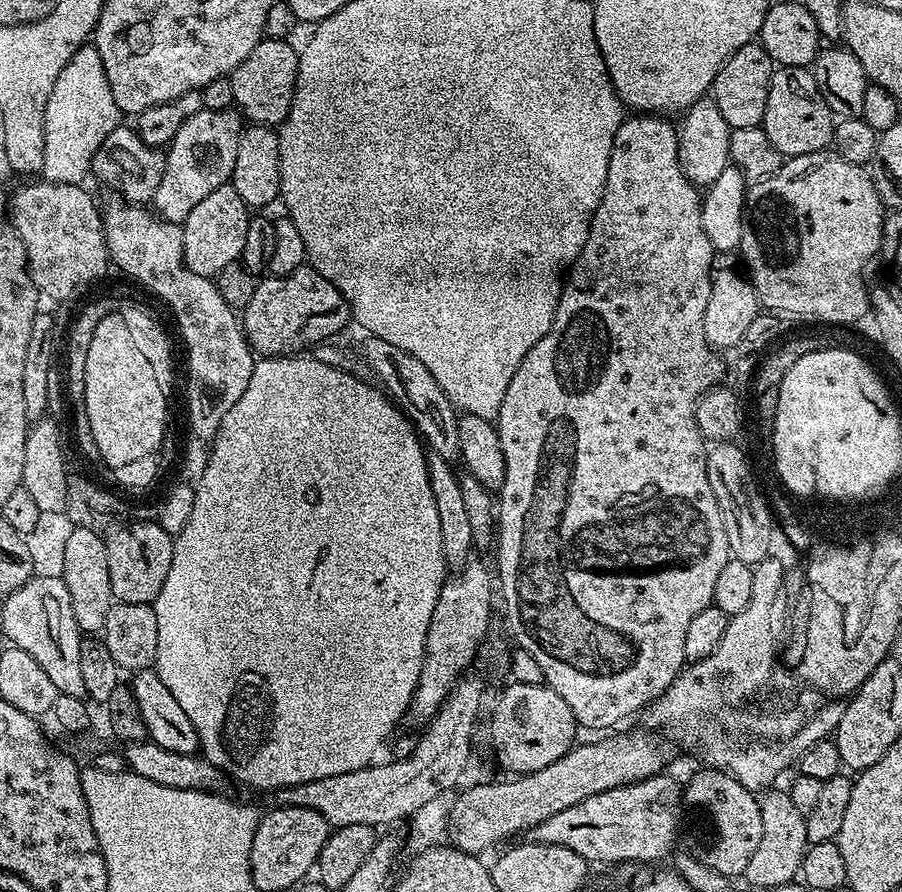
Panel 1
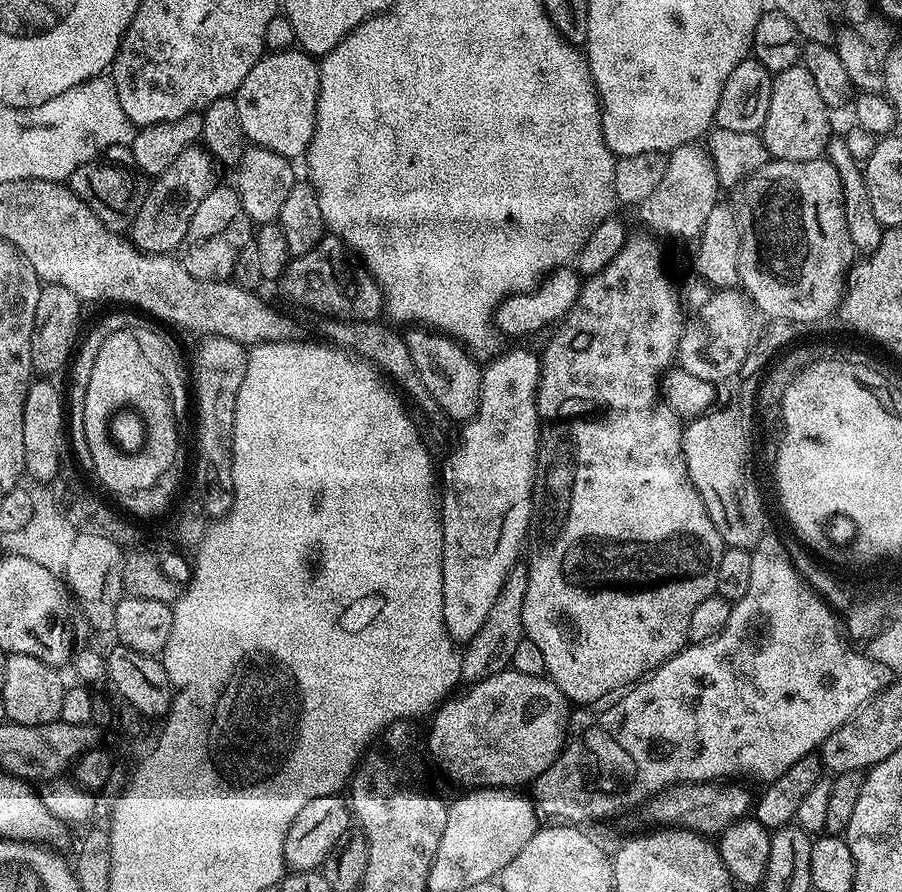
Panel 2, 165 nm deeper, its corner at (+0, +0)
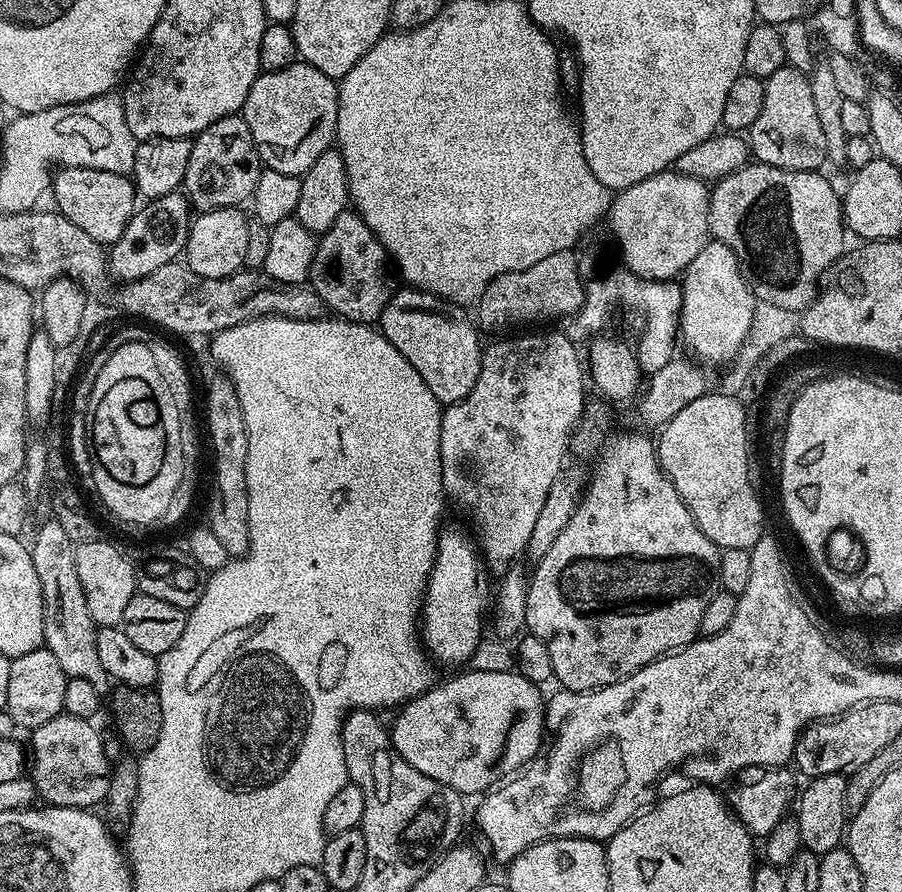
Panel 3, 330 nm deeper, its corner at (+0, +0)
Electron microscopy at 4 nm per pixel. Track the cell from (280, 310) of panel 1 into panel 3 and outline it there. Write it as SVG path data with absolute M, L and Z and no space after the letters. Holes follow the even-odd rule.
M346 210L338 214L330 230L319 237L310 287L320 296L325 309L332 311L333 308L337 317L355 320L357 324L372 324L379 321L388 305L388 268L388 251L376 241L359 212Z

